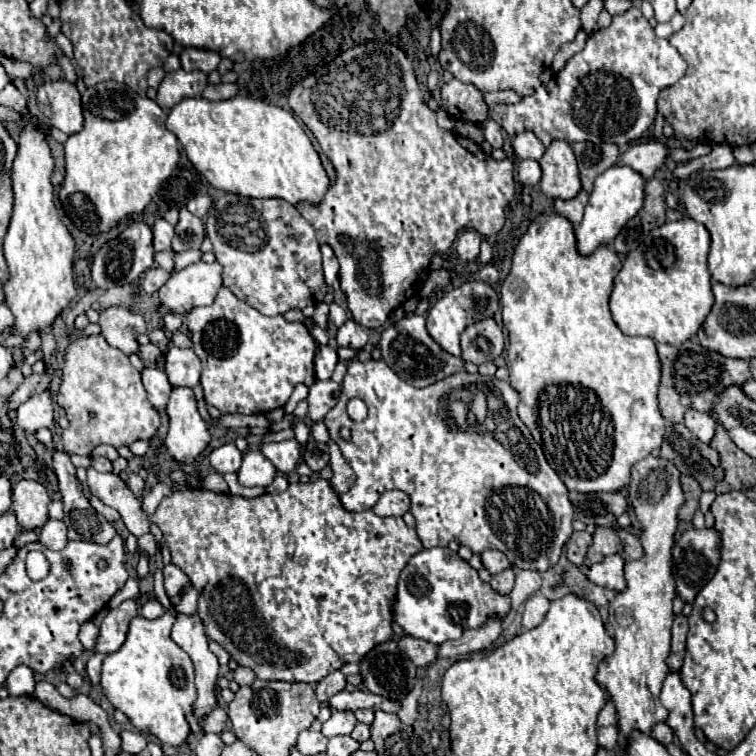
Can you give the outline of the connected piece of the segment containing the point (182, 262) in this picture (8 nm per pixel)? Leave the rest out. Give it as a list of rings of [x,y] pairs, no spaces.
[[[185,250],[181,254],[175,254],[175,270],[181,270],[189,264],[195,264],[201,260],[201,252],[199,250]]]

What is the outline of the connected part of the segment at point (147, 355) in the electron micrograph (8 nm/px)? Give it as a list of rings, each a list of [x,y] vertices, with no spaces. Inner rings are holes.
[[[155,344],[141,346],[141,350],[139,350],[139,358],[141,358],[141,360],[143,360],[143,364],[147,364],[147,366],[153,366],[159,354],[161,354],[161,350],[159,350]]]

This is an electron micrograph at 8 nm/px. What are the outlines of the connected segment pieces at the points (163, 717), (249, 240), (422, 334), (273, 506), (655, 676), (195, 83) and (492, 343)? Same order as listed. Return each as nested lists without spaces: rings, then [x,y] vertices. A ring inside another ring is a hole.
[[[165,612],[161,618],[147,620],[135,616],[127,630],[123,646],[107,654],[101,670],[101,688],[107,700],[121,710],[131,724],[143,734],[157,736],[163,744],[181,746],[189,734],[189,722],[185,714],[193,710],[197,690],[193,684],[193,662],[185,650],[171,640],[171,628],[175,618]]]
[[[223,194],[217,198],[205,218],[207,238],[213,244],[213,254],[223,266],[223,284],[243,302],[253,306],[265,316],[285,314],[291,308],[303,310],[305,306],[315,306],[323,302],[327,284],[323,280],[321,250],[315,238],[313,226],[299,214],[295,206],[279,198],[245,198],[239,194]]]
[[[407,312],[405,318],[401,318],[395,324],[389,324],[383,330],[379,348],[383,352],[383,360],[387,362],[387,366],[391,366],[395,372],[399,372],[399,378],[403,378],[407,384],[411,384],[415,388],[425,388],[433,382],[439,382],[439,380],[463,370],[463,360],[441,350],[439,344],[427,334],[425,318],[417,316],[413,312]]]
[[[317,478],[307,484],[295,482],[295,484],[289,484],[289,488],[285,492],[263,494],[253,500],[245,500],[245,498],[233,496],[233,494],[215,494],[215,492],[203,490],[203,488],[185,488],[185,490],[177,490],[169,498],[163,498],[157,512],[153,516],[149,516],[149,520],[161,528],[161,532],[165,536],[165,544],[171,552],[173,564],[179,566],[191,578],[193,588],[197,588],[201,592],[197,614],[203,620],[203,626],[205,626],[209,638],[219,642],[239,666],[251,668],[255,672],[255,676],[261,680],[287,680],[287,682],[317,684],[329,672],[339,670],[345,662],[359,664],[361,658],[371,648],[375,648],[377,644],[381,644],[385,640],[391,640],[393,638],[391,604],[395,598],[399,574],[405,568],[405,564],[409,562],[409,558],[415,556],[419,550],[423,550],[415,530],[407,528],[403,518],[379,518],[373,510],[349,512],[343,508],[343,504],[341,504],[337,492],[331,488],[331,484],[323,478]]]
[[[647,456],[641,462],[637,462],[631,470],[633,480],[629,484],[629,500],[635,510],[635,516],[641,524],[641,534],[639,540],[643,544],[645,556],[639,560],[629,560],[625,564],[625,580],[627,588],[617,594],[617,598],[609,606],[609,626],[613,630],[613,640],[615,640],[615,652],[607,656],[599,664],[597,672],[597,682],[607,688],[611,700],[617,706],[617,716],[619,716],[619,730],[623,736],[629,736],[633,730],[641,732],[651,732],[657,722],[667,720],[667,708],[659,702],[663,678],[669,674],[669,668],[665,664],[665,658],[671,652],[671,624],[673,624],[673,598],[677,596],[675,592],[675,580],[671,574],[671,548],[675,542],[675,532],[679,528],[679,518],[677,512],[683,506],[683,490],[681,490],[681,474],[679,470],[667,462],[665,458],[659,456]]]
[[[175,70],[167,72],[165,78],[161,80],[157,88],[157,104],[169,112],[171,106],[179,104],[183,98],[197,98],[207,86],[207,76],[199,70],[195,72],[185,72],[185,70]]]
[[[493,318],[475,322],[467,326],[467,330],[463,330],[461,334],[463,360],[473,362],[477,366],[485,362],[493,362],[493,358],[501,356],[503,344],[505,344],[503,332]]]

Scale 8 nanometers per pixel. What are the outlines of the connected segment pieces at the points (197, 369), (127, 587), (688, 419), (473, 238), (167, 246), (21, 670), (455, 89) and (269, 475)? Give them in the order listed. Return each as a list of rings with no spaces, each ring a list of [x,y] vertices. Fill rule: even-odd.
[[[171,346],[165,354],[165,374],[173,386],[193,388],[201,376],[201,360],[191,348]]]
[[[129,577],[124,586],[113,595],[111,602],[109,602],[109,606],[111,606],[111,608],[115,608],[115,606],[119,606],[121,602],[125,602],[125,600],[128,599],[134,599],[138,597],[138,595],[138,582],[135,578]]]
[[[689,410],[685,414],[685,426],[705,444],[711,442],[711,438],[715,436],[715,420],[705,414],[705,412],[697,412],[697,410]]]
[[[465,230],[459,234],[457,240],[457,254],[461,260],[477,260],[479,256],[479,244],[481,244],[481,234],[475,230]]]
[[[159,218],[155,224],[153,224],[153,248],[155,252],[163,252],[163,250],[171,250],[171,240],[173,240],[173,226],[165,220],[165,218]]]
[[[17,666],[7,676],[5,686],[9,690],[9,696],[29,696],[29,694],[33,694],[33,688],[35,688],[33,670],[29,666]]]
[[[457,78],[441,86],[441,102],[455,120],[483,124],[489,118],[483,92]]]
[[[247,450],[243,454],[243,464],[237,472],[239,484],[243,486],[269,486],[275,478],[277,470],[275,466],[259,452],[259,450]]]

